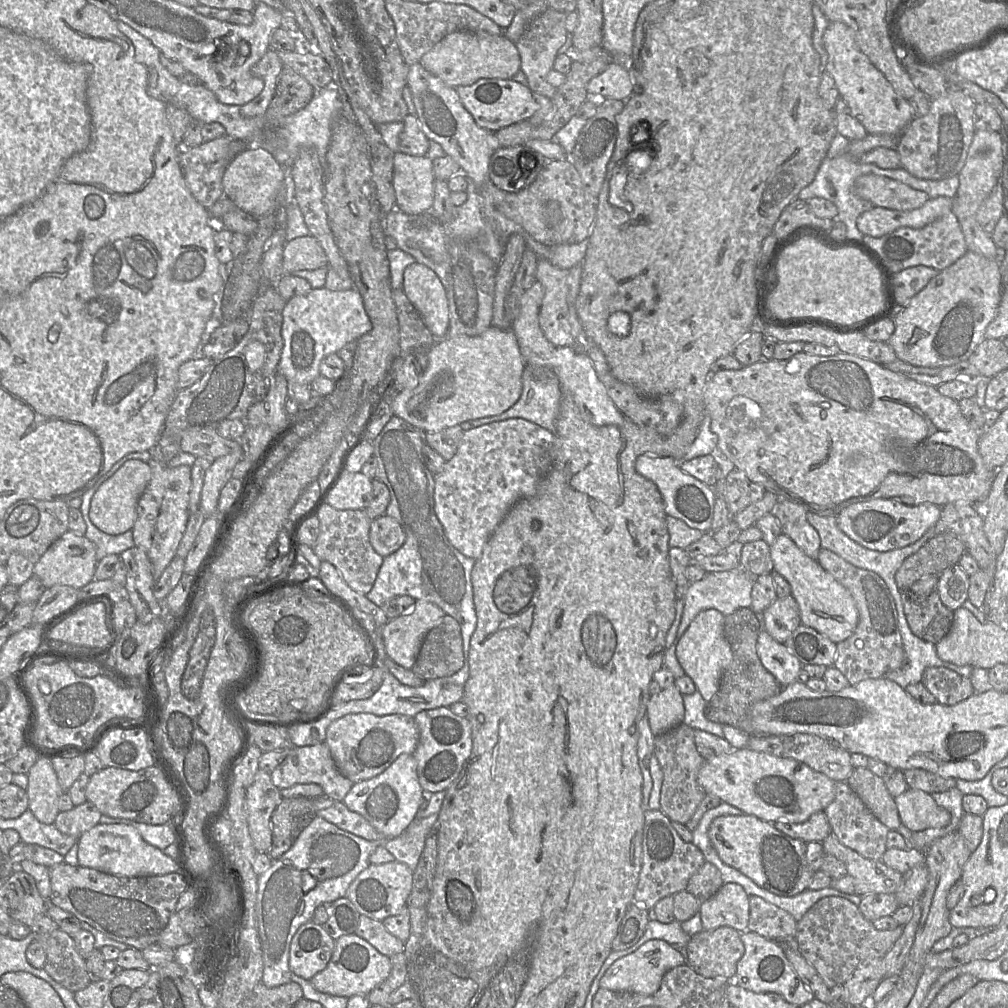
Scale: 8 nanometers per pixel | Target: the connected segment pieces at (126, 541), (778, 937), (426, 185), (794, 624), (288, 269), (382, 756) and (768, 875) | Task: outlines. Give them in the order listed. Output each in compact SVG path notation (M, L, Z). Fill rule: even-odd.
M94 485L89 489L85 498L82 499L80 511L86 524L85 537L94 543L96 547L97 562L105 556L116 554L119 555L135 546L132 530L126 531L120 535L109 535L100 531L91 521L89 510L93 495L96 493L100 485Z
M749 896L748 930L781 944L796 936L797 921L794 917L759 896Z
M394 154L393 187L396 206L409 215L431 211L434 201L433 161L427 156Z
M792 595L778 597L763 611L763 616L765 631L780 643L785 643L802 624L799 605Z
M313 236L295 238L283 248L282 270L285 275L299 270L315 270L327 264L326 254Z
M351 713L334 720L325 740L337 768L353 783L379 775L403 753L413 754L418 742L419 729L414 717L372 713Z
M723 815L715 818L709 838L719 858L739 870L761 888L779 896L795 896L808 889L814 872L805 857L805 843L779 831L754 815Z

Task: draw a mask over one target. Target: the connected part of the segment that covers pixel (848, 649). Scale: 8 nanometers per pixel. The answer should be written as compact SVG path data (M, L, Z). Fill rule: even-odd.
M826 548L820 549L817 562L851 593L859 613L854 633L837 643L833 666L847 678L850 685L883 677L887 672L903 667L906 656L897 609L885 581L877 573L858 568Z

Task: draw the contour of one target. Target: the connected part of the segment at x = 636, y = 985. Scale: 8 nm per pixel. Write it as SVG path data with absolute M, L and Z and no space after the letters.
M651 939L634 952L615 960L600 980L600 987L615 991L632 991L643 995L655 993L664 974L685 963L683 955L661 939Z

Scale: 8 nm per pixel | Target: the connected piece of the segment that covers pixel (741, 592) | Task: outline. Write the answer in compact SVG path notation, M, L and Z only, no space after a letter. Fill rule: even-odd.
M741 567L721 572L706 572L705 576L698 582L689 584L684 592L684 610L681 622L672 645L666 649L664 656L664 664L675 679L685 675L685 671L679 664L676 657L676 645L688 629L693 619L701 612L707 609L716 609L724 616L733 613L738 608L751 607L752 604L752 587L756 579L756 575L742 569Z

